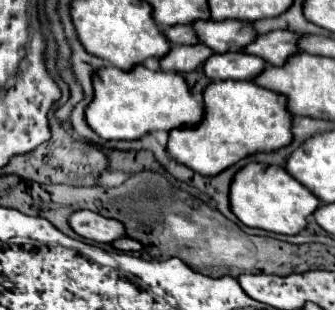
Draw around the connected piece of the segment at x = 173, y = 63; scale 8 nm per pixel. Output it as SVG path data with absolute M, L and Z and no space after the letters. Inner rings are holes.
M173 44L169 52L157 58L159 68L165 72L191 72L201 66L201 60L207 60L213 54L211 48L203 44Z

